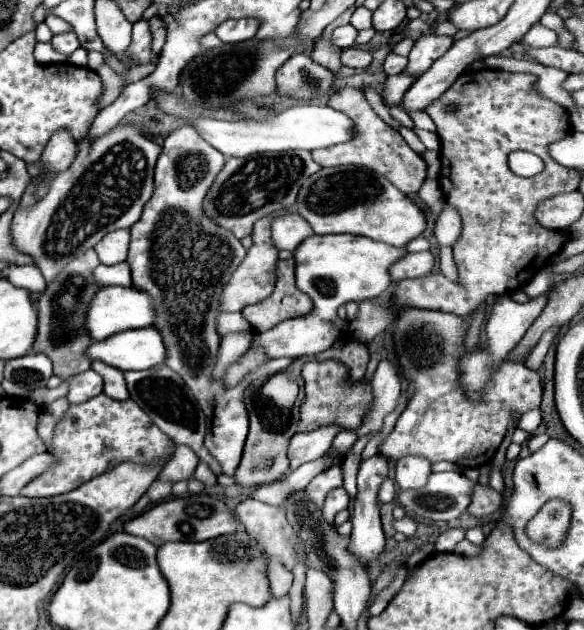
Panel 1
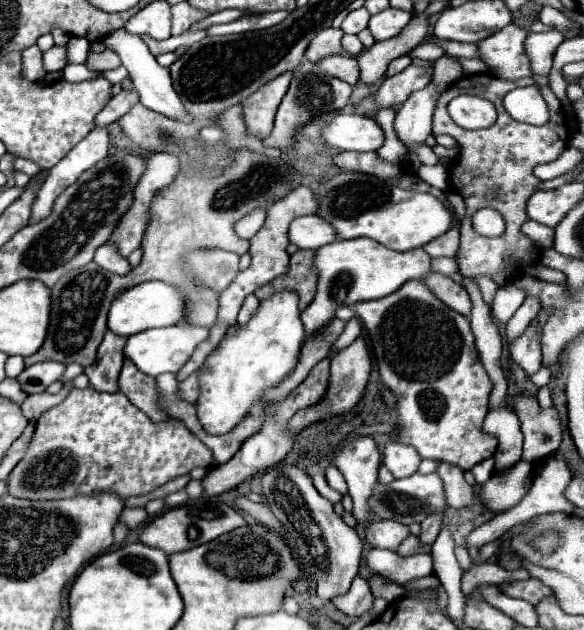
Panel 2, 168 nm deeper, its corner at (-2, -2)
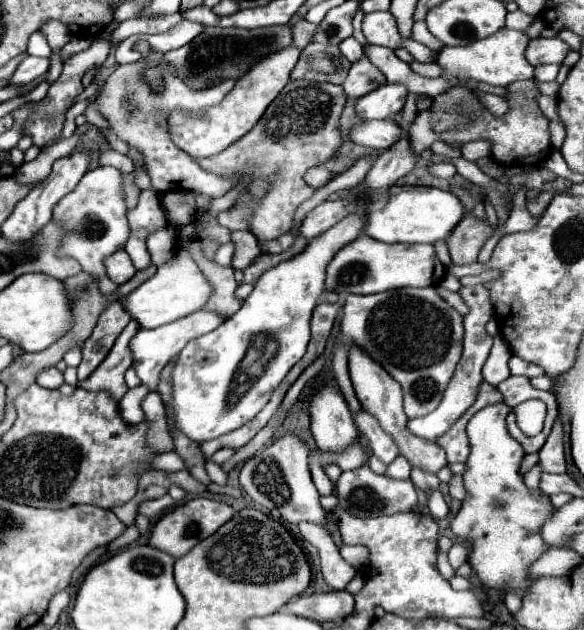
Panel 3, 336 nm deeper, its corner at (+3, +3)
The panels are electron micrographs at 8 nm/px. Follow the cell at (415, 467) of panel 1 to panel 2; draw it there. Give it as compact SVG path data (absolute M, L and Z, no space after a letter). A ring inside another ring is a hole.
M386 441L384 451L382 451L382 463L388 467L388 471L396 479L414 475L420 461L422 461L422 457L418 455L418 451L414 447L396 443L396 441Z

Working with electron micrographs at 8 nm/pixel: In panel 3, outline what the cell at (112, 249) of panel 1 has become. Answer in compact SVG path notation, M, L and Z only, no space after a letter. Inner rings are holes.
M117 250L115 254L107 256L105 258L105 270L107 270L107 276L115 282L115 284L121 284L121 282L127 282L133 274L135 274L135 266L131 264L131 258L125 250Z

